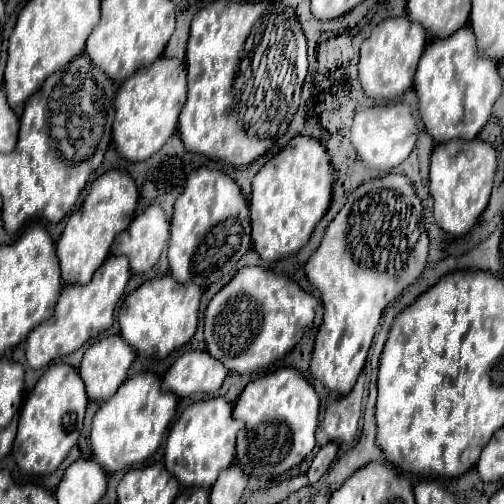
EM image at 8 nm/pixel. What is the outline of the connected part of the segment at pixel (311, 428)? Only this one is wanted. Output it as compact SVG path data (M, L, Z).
M281 368L267 376L261 376L247 384L241 392L233 418L245 424L245 432L237 438L237 460L247 476L279 476L291 468L295 468L313 448L315 448L315 430L319 422L319 396L313 386L301 376L295 368Z

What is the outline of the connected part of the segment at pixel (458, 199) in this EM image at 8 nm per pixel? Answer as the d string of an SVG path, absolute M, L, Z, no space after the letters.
M475 138L469 142L451 140L445 144L437 144L429 164L429 192L435 202L433 210L437 226L453 236L467 234L489 202L495 174L497 152L489 142Z

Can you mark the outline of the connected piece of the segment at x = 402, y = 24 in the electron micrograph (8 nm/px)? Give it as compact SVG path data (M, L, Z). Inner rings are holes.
M407 16L387 18L377 24L371 36L361 46L359 60L359 82L363 92L373 100L393 100L401 96L411 84L419 64L419 58L425 50L427 34L419 22L409 20Z

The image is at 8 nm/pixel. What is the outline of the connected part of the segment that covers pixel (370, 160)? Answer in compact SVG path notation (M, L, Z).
M397 102L397 104L387 104L387 106L373 106L363 112L355 114L353 128L351 128L351 142L363 160L367 168L379 170L379 172L389 172L395 166L399 166L415 148L417 142L417 124L413 118L413 110L407 102Z

